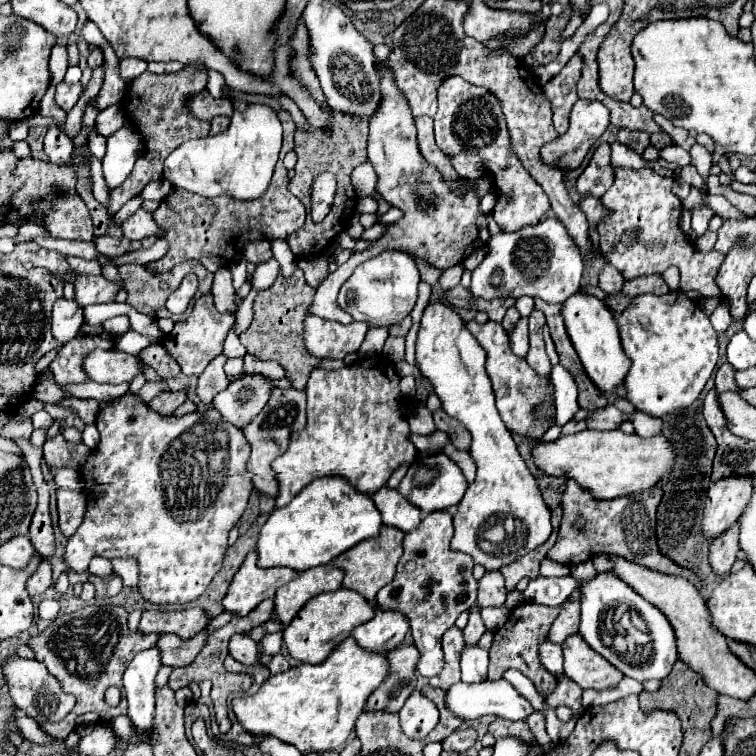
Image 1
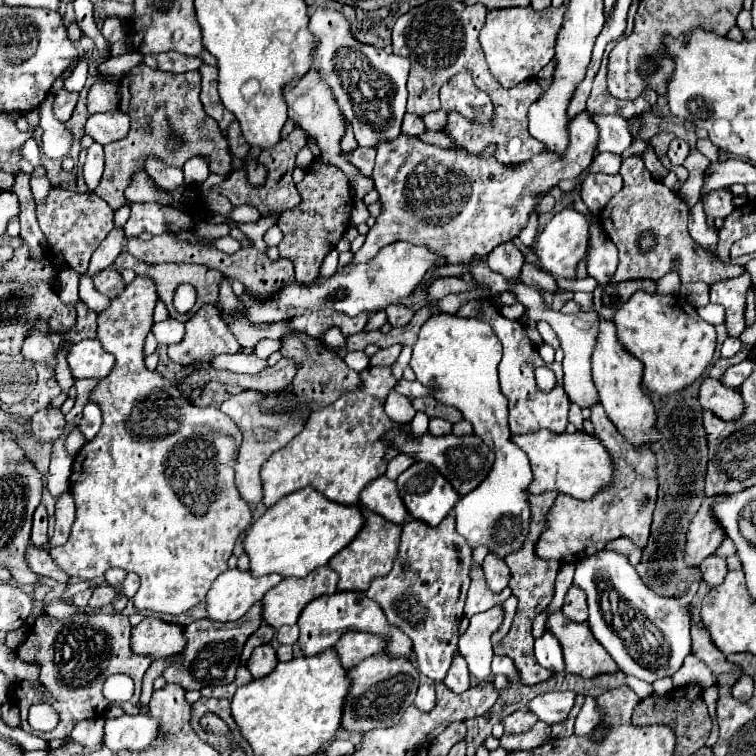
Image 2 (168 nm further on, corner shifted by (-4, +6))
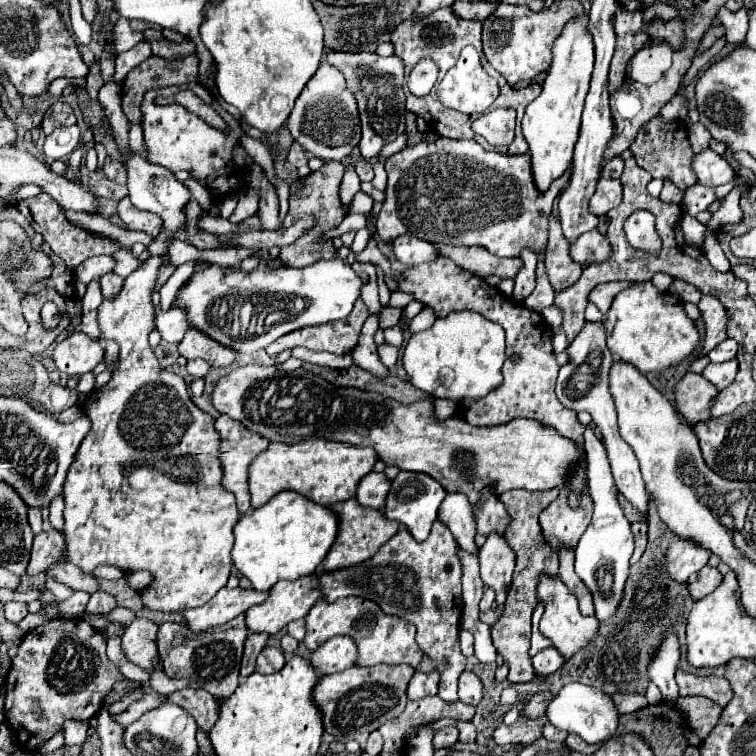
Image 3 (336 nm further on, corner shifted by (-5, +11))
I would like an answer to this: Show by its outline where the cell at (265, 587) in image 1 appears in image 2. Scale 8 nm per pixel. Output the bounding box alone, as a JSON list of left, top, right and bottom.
[206,568,282,622]

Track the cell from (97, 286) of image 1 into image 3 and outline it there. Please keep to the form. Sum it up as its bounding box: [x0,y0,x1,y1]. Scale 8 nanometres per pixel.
[101,271,123,297]

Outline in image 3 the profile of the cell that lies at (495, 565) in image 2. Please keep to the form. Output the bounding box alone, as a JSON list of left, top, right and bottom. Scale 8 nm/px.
[479,533,515,605]

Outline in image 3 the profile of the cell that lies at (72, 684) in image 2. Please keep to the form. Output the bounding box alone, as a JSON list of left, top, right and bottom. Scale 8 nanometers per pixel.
[5,619,141,753]

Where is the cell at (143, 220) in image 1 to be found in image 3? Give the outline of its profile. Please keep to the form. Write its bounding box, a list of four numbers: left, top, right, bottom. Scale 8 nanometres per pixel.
[117,197,161,237]

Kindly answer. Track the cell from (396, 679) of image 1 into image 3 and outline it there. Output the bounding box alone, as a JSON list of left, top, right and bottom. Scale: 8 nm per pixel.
[313,665,415,739]

